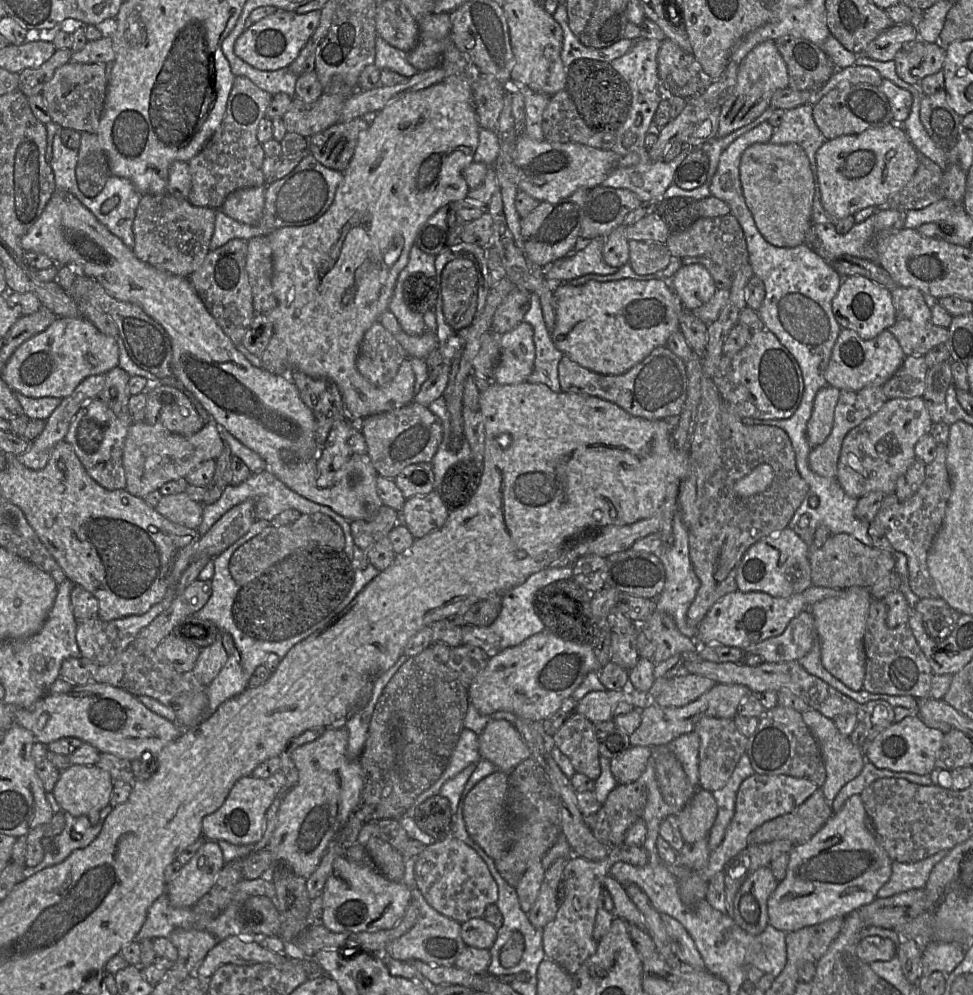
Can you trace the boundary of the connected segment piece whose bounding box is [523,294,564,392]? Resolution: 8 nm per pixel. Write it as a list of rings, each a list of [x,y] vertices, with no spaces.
[[[531,294],[530,308],[523,321],[532,325],[535,344],[534,369],[526,382],[542,383],[554,392],[561,392],[558,365],[564,354],[556,348],[552,341],[551,332],[545,324],[538,295]]]

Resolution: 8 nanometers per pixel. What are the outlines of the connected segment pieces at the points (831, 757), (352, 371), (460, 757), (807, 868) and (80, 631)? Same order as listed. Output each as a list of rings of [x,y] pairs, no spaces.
[[[809,709],[803,712],[802,716],[820,747],[826,770],[826,780],[820,789],[823,791],[827,801],[832,803],[840,789],[861,773],[866,762],[864,750],[855,745],[850,737],[843,735],[832,719],[820,712]]]
[[[453,42],[445,49],[440,67],[442,67],[447,74],[447,77],[442,82],[410,93],[385,106],[377,112],[368,129],[360,132],[353,156],[346,169],[342,172],[343,179],[336,189],[334,199],[321,217],[305,226],[286,226],[276,229],[266,237],[272,250],[273,274],[271,285],[276,298],[275,308],[267,313],[266,316],[273,325],[273,334],[276,335],[285,346],[286,360],[290,369],[299,370],[315,378],[329,378],[336,384],[341,393],[347,415],[365,418],[367,416],[400,409],[414,401],[415,374],[407,357],[402,361],[393,380],[381,387],[372,385],[360,374],[356,367],[356,359],[365,332],[388,310],[397,278],[409,261],[410,250],[415,243],[415,238],[420,227],[443,206],[466,199],[470,191],[464,177],[464,169],[474,161],[481,129],[478,123],[473,95],[472,74],[476,72],[468,62],[466,56],[459,51]]]
[[[463,728],[458,742],[449,759],[448,765],[440,778],[427,790],[421,793],[403,816],[413,817],[415,809],[431,796],[439,794],[443,784],[456,776],[464,768],[472,763],[477,763],[481,756],[478,746],[478,735],[467,728]]]
[[[853,795],[846,800],[839,812],[833,813],[810,840],[791,849],[788,854],[786,876],[778,882],[767,901],[768,925],[785,933],[795,932],[835,917],[845,917],[877,898],[878,890],[891,876],[893,861],[879,843],[875,833],[867,829],[865,825],[867,816],[861,796]]]
[[[175,587],[170,588],[161,602],[152,606],[142,615],[132,615],[111,621],[103,621],[97,616],[86,621],[78,621],[76,641],[81,657],[98,664],[110,663],[119,653],[124,651],[129,645],[132,645],[142,629],[147,627],[159,614],[171,605],[176,594]]]

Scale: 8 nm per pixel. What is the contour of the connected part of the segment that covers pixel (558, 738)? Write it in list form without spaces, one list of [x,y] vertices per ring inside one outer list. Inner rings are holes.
[[[574,713],[552,736],[557,747],[567,756],[578,773],[596,780],[600,773],[599,745],[594,723]]]

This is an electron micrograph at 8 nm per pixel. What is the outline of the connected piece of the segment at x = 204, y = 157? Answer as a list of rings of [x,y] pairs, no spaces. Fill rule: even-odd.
[[[235,77],[222,123],[203,149],[188,162],[192,186],[187,200],[192,205],[220,210],[226,197],[233,191],[266,186],[261,169],[265,154],[256,134],[272,97],[247,77]]]

